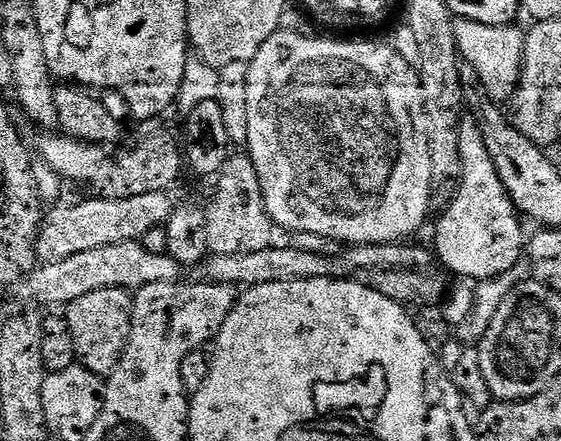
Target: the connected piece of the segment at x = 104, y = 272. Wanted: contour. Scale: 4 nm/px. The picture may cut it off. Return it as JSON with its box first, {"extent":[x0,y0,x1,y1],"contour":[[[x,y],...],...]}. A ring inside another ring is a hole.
{"extent":[26,241,182,305],"contour":[[[140,241],[102,245],[102,249],[86,249],[86,253],[74,253],[65,259],[56,259],[33,271],[26,280],[26,286],[40,303],[67,305],[97,289],[122,289],[135,293],[146,285],[177,282],[182,274],[180,264],[174,262],[167,253],[160,252],[159,255],[144,245]]]}

